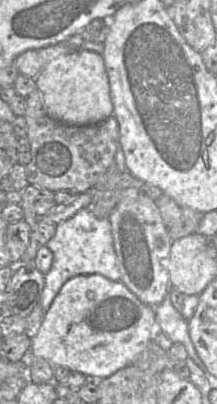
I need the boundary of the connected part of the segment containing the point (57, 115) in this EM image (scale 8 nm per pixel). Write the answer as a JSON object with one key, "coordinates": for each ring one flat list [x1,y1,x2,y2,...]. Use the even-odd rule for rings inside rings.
{"coordinates":[[82,49,54,58,35,79,43,106,49,116,73,126,97,124,113,115,109,80,103,55]]}

